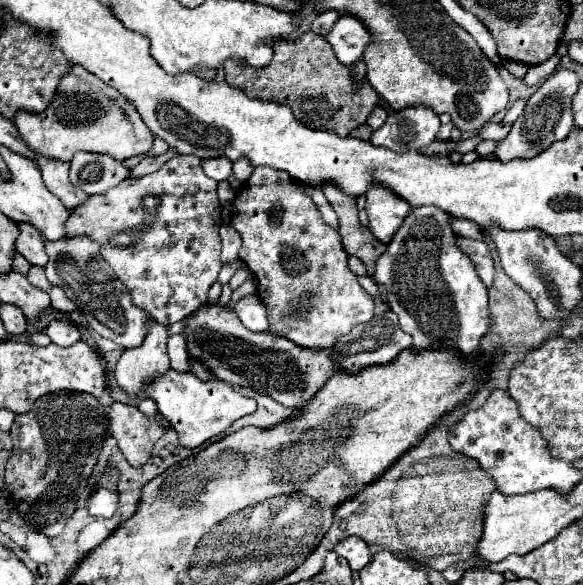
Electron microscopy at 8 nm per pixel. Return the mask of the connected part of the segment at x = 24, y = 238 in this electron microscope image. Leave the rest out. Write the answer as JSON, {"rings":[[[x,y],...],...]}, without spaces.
{"rings":[[[16,222],[18,226],[18,238],[16,238],[16,250],[30,262],[30,264],[38,264],[44,266],[48,256],[44,252],[44,238],[40,236],[38,228],[34,228],[32,224],[26,222]]]}

